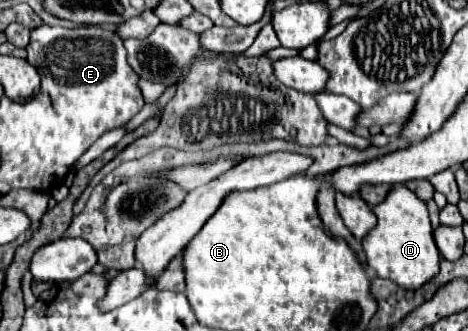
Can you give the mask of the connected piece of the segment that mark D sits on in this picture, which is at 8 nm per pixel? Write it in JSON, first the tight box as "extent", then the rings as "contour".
{"extent":[362,184,440,290],"contour":[[[392,184],[386,200],[372,206],[376,214],[376,226],[362,238],[362,250],[368,270],[378,278],[388,278],[402,288],[416,290],[440,270],[440,252],[434,246],[432,226],[426,204],[414,196],[404,184]]]}

